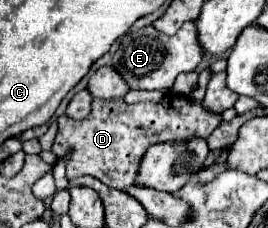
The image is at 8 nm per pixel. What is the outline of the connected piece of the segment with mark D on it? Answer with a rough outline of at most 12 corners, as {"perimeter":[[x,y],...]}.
{"perimeter":[[188,97],[92,101],[58,117],[66,177],[128,189],[154,143],[206,139],[222,121]]}

